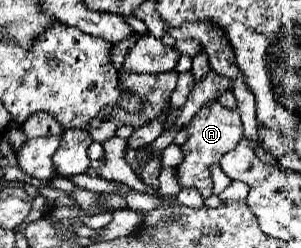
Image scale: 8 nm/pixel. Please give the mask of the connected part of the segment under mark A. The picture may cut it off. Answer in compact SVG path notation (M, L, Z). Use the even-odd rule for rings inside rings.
M214 102L214 104L206 104L206 108L202 108L194 120L186 126L188 130L188 142L182 146L182 152L186 154L184 156L184 162L176 168L176 174L178 174L178 182L184 186L184 188L190 188L190 186L198 186L200 194L204 198L208 198L212 194L212 180L210 180L210 166L218 164L218 160L230 152L232 148L236 148L240 144L240 140L244 138L242 134L242 122L240 122L240 112L234 108L234 110L228 110L228 108L222 108L222 104Z

